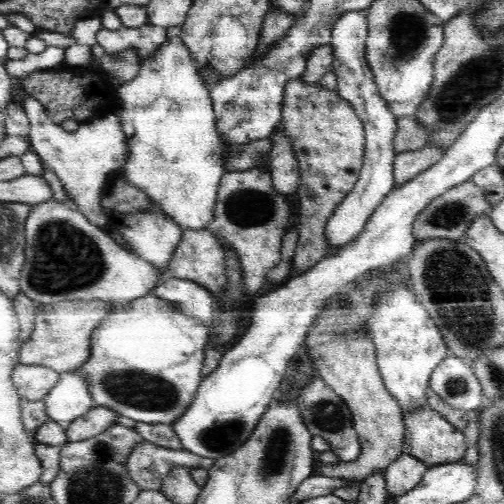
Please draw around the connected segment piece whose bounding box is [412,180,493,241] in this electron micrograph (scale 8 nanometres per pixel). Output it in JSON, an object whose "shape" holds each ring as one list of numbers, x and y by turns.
{"shape":[[472,180,462,182,446,190,442,195,434,198,428,206,418,214,416,222,412,224,412,234,417,241,430,240,432,238,448,238,452,240,462,239,468,226,478,218,489,214,492,204,486,201,484,190,474,185]]}

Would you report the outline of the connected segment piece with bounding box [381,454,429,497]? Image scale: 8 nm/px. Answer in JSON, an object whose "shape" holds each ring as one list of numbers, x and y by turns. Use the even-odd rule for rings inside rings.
{"shape":[[401,456,382,474,390,495,400,496,420,484,429,469,422,461,409,456]]}

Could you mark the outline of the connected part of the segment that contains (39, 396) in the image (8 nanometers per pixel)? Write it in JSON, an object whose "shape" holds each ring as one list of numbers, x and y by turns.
{"shape":[[20,362,11,374,17,393,26,400,43,400,59,378,60,373,54,369]]}

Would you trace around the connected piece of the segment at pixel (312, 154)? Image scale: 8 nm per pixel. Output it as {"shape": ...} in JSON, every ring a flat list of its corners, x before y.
{"shape":[[301,77,289,80,284,90,281,124,284,133,291,140,291,145,299,164,301,184,298,200,300,214,298,215,298,245,293,257,295,275,303,274,316,267,320,260,330,254,330,245,325,237,326,222,333,216,338,204,354,190,365,155,366,137,362,121,356,116,354,107,343,99,336,90,329,91,318,84,306,84]]}

